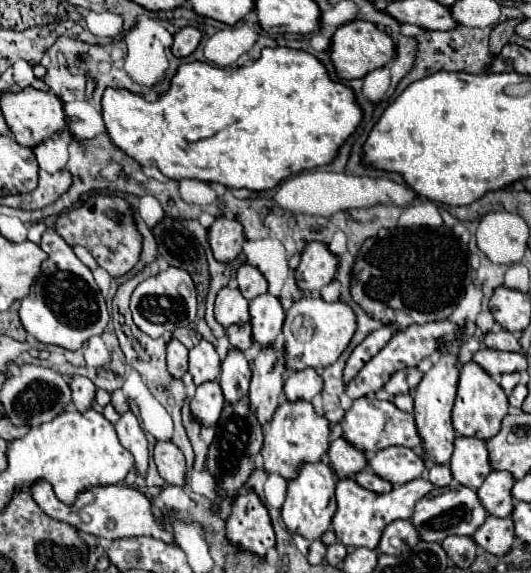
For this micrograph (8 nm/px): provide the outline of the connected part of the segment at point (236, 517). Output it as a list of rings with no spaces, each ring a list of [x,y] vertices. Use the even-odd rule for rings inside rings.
[[[246,489],[246,493],[240,493],[234,499],[226,521],[226,533],[230,541],[258,555],[266,555],[266,551],[274,547],[276,535],[268,509],[254,489]]]

